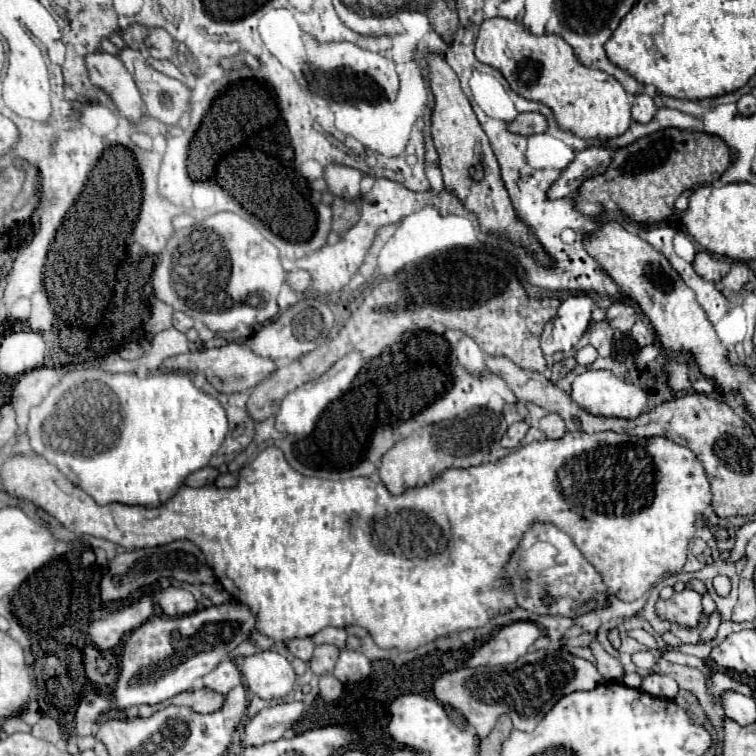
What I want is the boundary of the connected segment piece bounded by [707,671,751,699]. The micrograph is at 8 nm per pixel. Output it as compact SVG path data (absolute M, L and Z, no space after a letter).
M717 671L711 679L707 679L707 687L709 687L709 691L719 699L721 697L721 693L723 691L739 691L739 693L743 693L743 695L751 695L751 689L747 687L747 685L743 685L743 683L739 683L739 681L733 681L727 673L723 673L723 671Z

